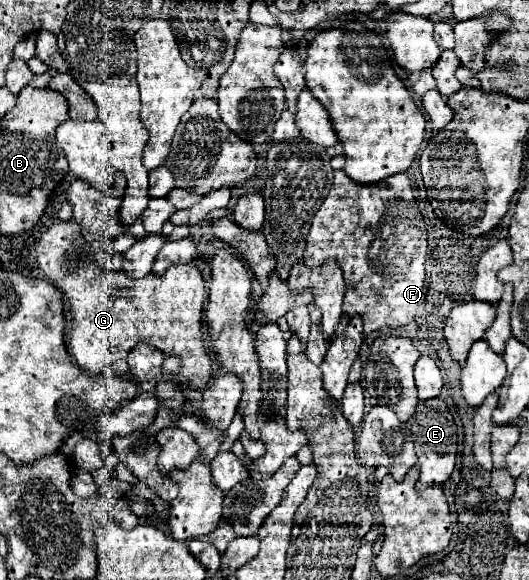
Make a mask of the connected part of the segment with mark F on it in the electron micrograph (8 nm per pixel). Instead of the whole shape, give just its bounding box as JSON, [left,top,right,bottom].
[304,171,474,335]

